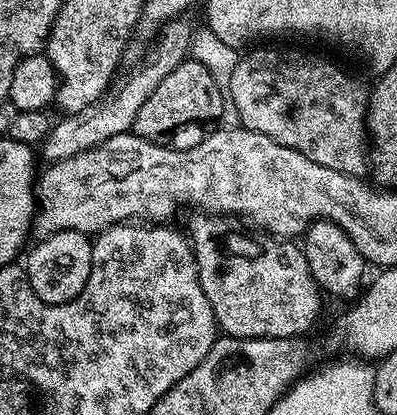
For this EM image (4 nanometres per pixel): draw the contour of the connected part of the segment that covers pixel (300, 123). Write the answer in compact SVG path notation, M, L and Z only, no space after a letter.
M253 49L249 54L238 56L237 66L231 75L231 99L235 99L235 108L239 110L239 119L244 128L255 131L259 135L267 135L267 139L275 139L275 143L283 143L283 147L291 147L299 151L299 155L307 155L307 159L315 159L315 163L323 163L323 167L331 167L331 171L346 173L352 177L364 178L369 164L367 152L366 117L368 115L368 103L370 86L344 73L333 61L325 57L316 57L313 53L300 53L297 49Z

